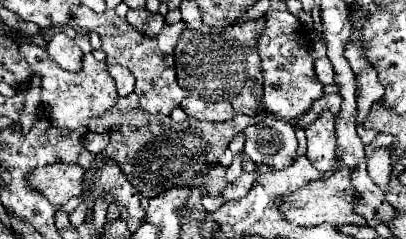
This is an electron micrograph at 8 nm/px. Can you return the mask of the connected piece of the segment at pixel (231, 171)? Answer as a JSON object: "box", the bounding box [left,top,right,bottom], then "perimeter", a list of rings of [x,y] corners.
{"box":[227,154,243,182],"perimeter":[[[235,154],[235,156],[233,156],[233,164],[227,168],[227,178],[229,178],[229,182],[235,182],[241,172],[243,172],[243,154]]]}

